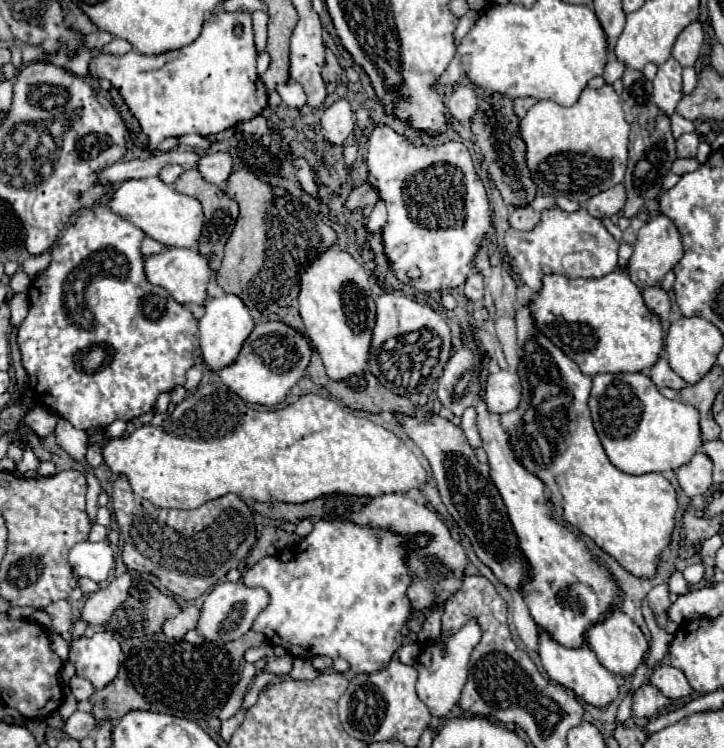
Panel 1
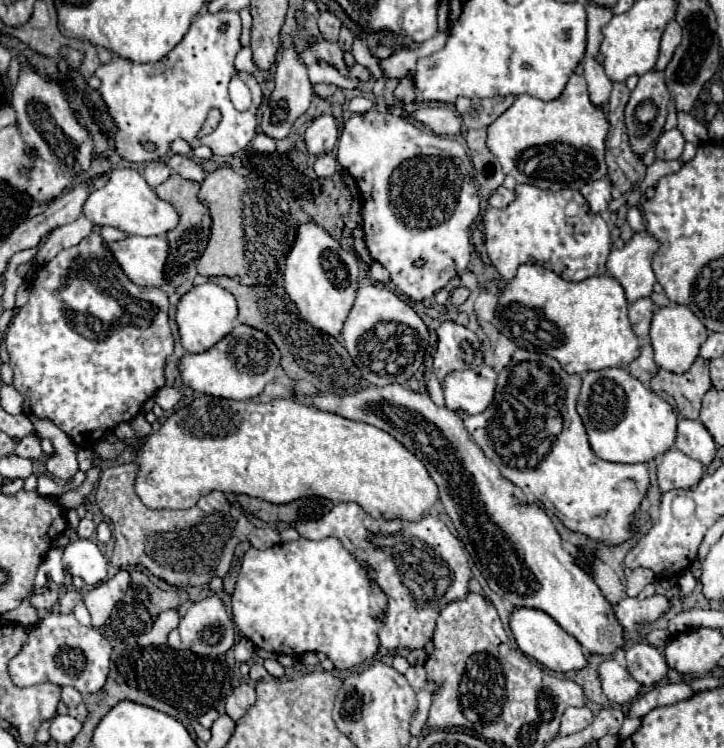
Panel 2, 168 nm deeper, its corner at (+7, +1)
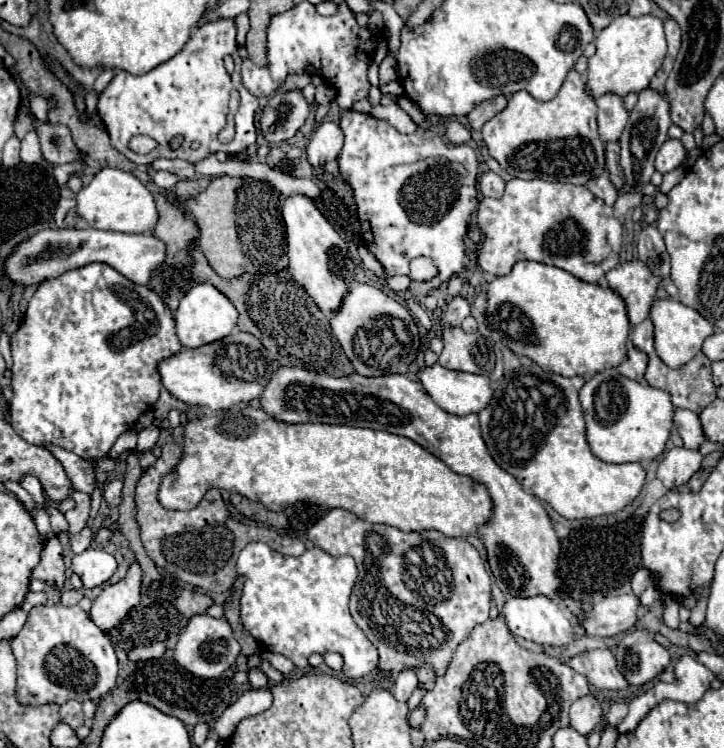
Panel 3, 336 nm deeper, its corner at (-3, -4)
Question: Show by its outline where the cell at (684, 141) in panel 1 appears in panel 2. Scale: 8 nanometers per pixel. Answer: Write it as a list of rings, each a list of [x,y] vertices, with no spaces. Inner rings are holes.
[[[677,128],[667,130],[661,134],[657,146],[655,146],[655,158],[657,160],[675,160],[681,156],[685,146],[685,140]]]

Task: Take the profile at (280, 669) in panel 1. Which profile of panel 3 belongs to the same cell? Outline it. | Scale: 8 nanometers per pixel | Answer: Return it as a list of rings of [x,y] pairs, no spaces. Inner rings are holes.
[[[251,669],[249,671],[249,683],[255,689],[265,689],[269,685],[269,679],[267,679],[267,675],[261,669]]]

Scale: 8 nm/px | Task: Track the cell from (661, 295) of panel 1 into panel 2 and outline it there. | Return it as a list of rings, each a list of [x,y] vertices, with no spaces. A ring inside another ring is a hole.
[[[641,298],[629,306],[629,320],[637,338],[645,338],[649,334],[653,312],[655,312],[655,304],[649,298]]]

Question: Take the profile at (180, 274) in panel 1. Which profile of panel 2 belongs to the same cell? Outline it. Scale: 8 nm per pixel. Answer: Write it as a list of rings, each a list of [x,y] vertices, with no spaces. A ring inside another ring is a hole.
[[[127,236],[125,240],[105,242],[127,278],[139,286],[161,286],[161,270],[169,244],[165,236]]]

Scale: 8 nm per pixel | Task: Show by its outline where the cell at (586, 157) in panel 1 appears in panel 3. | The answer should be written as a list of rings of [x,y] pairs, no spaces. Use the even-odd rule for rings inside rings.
[[[575,69],[551,101],[537,101],[527,91],[511,95],[507,107],[483,125],[481,135],[501,169],[519,179],[585,185],[605,171],[605,143],[597,131],[597,105],[587,95],[585,77]]]

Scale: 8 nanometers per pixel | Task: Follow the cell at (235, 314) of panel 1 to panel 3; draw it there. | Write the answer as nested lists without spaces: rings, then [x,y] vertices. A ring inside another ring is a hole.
[[[211,283],[193,285],[187,291],[187,295],[181,299],[179,309],[175,311],[175,325],[177,325],[179,341],[185,347],[193,347],[193,349],[227,337],[233,331],[233,327],[237,325],[237,319],[239,319],[239,313],[235,311],[233,303]]]

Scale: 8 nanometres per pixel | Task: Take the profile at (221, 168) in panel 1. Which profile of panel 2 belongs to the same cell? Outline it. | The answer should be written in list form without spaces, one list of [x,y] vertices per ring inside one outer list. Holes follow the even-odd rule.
[[[173,154],[173,156],[167,160],[167,166],[169,166],[173,172],[177,172],[179,176],[189,178],[189,180],[201,182],[201,180],[207,176],[207,172],[203,170],[203,166],[197,164],[193,158],[187,158],[187,156]]]

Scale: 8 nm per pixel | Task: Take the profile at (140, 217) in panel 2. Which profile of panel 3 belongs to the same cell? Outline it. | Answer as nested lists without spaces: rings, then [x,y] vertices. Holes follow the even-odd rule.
[[[105,167],[97,173],[87,187],[77,195],[77,213],[93,229],[121,231],[121,233],[151,233],[159,221],[159,213],[151,191],[131,173]]]

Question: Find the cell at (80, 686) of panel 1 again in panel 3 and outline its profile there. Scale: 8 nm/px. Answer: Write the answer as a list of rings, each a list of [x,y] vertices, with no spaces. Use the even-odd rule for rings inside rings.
[[[67,701],[67,703],[61,705],[59,715],[61,715],[63,723],[67,723],[73,729],[77,729],[85,721],[85,717],[83,717],[83,703],[79,703],[79,701]]]

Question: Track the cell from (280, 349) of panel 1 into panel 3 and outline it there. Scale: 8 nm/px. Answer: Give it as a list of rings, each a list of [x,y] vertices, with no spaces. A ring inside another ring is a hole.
[[[243,331],[227,335],[223,341],[215,341],[197,349],[183,349],[179,355],[163,361],[159,373],[163,387],[187,405],[205,405],[213,411],[231,409],[239,403],[259,399],[267,379],[273,375],[273,361],[263,359],[263,343],[255,335]]]

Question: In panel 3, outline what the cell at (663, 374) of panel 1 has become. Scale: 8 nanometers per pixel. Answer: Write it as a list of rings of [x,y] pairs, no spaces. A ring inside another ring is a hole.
[[[629,345],[629,357],[627,357],[625,363],[621,363],[621,365],[617,367],[617,371],[619,371],[621,375],[625,375],[625,377],[629,377],[629,379],[633,379],[633,381],[639,381],[641,385],[645,385],[647,381],[643,379],[643,375],[645,375],[645,369],[647,369],[647,359],[649,359],[647,353],[643,353],[643,351],[639,351],[637,347]]]

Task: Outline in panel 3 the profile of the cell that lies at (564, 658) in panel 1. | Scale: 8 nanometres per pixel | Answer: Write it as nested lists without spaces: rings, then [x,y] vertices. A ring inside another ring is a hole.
[[[543,595],[525,597],[525,599],[523,599],[523,597],[509,599],[509,601],[505,603],[505,607],[503,607],[503,615],[505,615],[507,627],[511,629],[513,635],[523,637],[523,639],[533,641],[533,643],[543,645],[543,647],[549,647],[549,645],[563,647],[563,645],[571,643],[573,637],[575,637],[571,619],[569,619],[549,597],[543,597]]]

